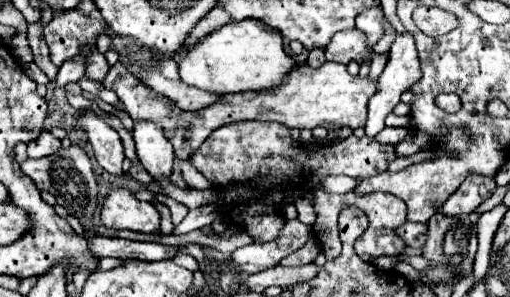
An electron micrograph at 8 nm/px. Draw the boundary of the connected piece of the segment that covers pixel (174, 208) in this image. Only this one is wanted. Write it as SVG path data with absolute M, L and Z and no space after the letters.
M159 195L157 199L159 199L161 203L165 203L165 205L171 209L173 223L175 223L175 225L179 225L179 221L187 215L187 207L185 207L185 205L181 205L181 203L177 203L177 201L173 201L171 197L163 197L163 195Z

